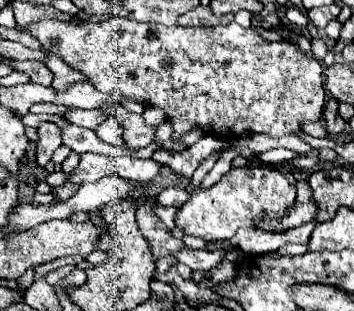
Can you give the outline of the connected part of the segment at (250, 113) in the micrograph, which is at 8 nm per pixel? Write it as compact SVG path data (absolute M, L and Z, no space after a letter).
M110 17L100 23L40 21L22 27L22 31L36 37L46 51L58 55L66 65L86 75L98 91L120 93L126 101L162 109L166 121L174 129L174 139L184 137L192 129L200 129L204 135L214 135L224 141L250 133L266 133L272 137L298 135L302 133L302 123L322 121L324 117L326 91L322 63L302 53L290 41L266 41L256 29L244 29L234 21L216 27L164 27L158 23Z

